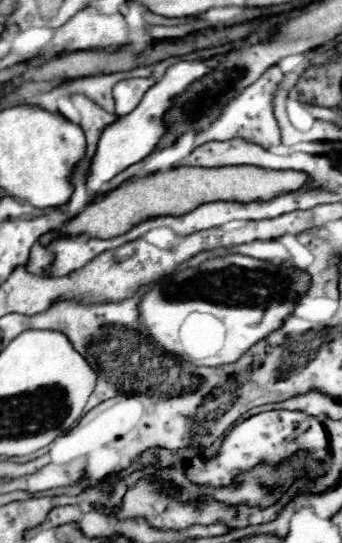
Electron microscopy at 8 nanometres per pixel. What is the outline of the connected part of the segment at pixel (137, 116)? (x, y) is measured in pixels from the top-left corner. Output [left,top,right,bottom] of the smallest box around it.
[88,57,212,195]

